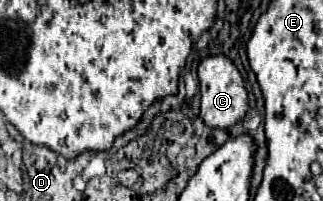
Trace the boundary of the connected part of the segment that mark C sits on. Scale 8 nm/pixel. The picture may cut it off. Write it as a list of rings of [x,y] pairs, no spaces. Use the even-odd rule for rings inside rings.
[[[224,54],[208,56],[198,64],[198,80],[200,80],[200,116],[210,128],[230,128],[236,124],[248,110],[248,94],[244,88],[244,80],[238,68]]]

